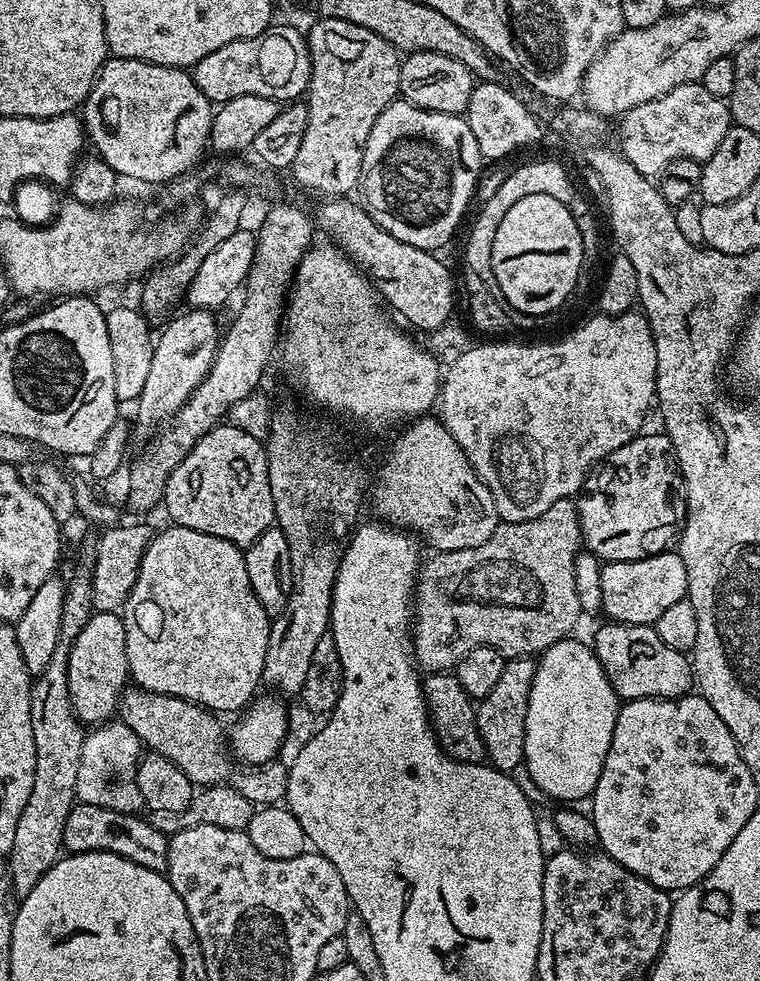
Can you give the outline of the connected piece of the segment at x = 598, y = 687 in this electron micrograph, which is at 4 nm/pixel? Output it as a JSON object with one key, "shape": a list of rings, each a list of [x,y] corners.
{"shape":[[[576,639],[559,640],[539,653],[526,710],[523,767],[528,768],[529,778],[556,800],[591,797],[622,707],[595,651]]]}

